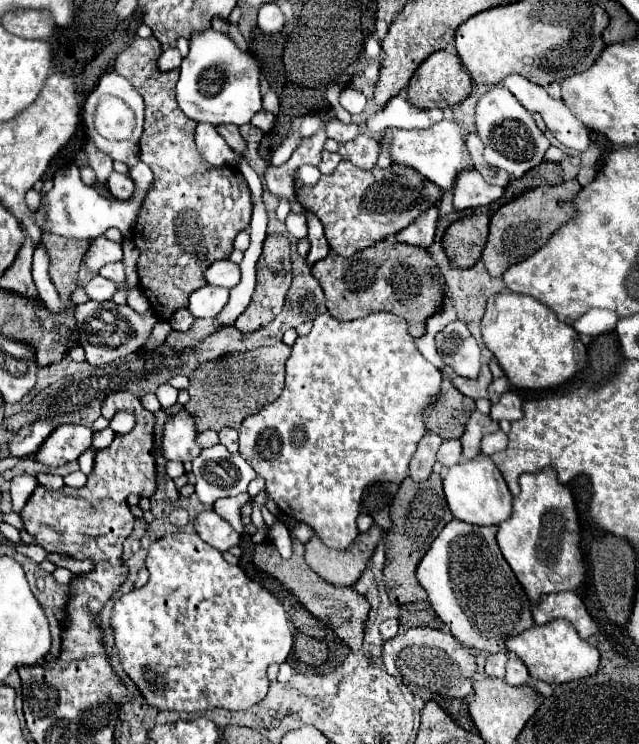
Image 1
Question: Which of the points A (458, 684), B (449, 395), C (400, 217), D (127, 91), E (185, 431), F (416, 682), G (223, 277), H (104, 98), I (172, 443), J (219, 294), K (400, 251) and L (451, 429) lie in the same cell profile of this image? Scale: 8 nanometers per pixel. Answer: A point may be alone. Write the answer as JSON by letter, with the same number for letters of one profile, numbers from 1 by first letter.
{"A":1,"B":2,"C":3,"D":4,"E":5,"F":1,"G":6,"H":4,"I":5,"J":7,"K":8,"L":2}

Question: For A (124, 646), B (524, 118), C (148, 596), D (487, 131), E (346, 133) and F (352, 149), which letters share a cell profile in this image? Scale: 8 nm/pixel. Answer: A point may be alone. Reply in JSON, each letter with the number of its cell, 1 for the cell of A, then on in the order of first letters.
{"A":1,"B":2,"C":1,"D":2,"E":3,"F":4}

